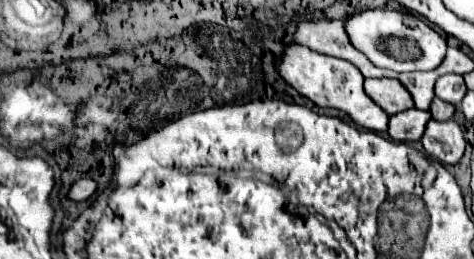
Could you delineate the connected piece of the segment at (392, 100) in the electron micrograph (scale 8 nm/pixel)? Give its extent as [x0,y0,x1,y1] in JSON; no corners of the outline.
[365,79,413,115]

